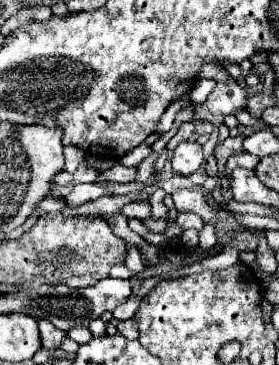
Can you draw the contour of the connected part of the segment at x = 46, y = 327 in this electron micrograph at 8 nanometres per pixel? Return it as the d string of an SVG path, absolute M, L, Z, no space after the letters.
M38 321L38 327L40 327L44 349L58 349L62 345L62 341L66 339L66 331L60 331L58 327L54 327L48 321Z

